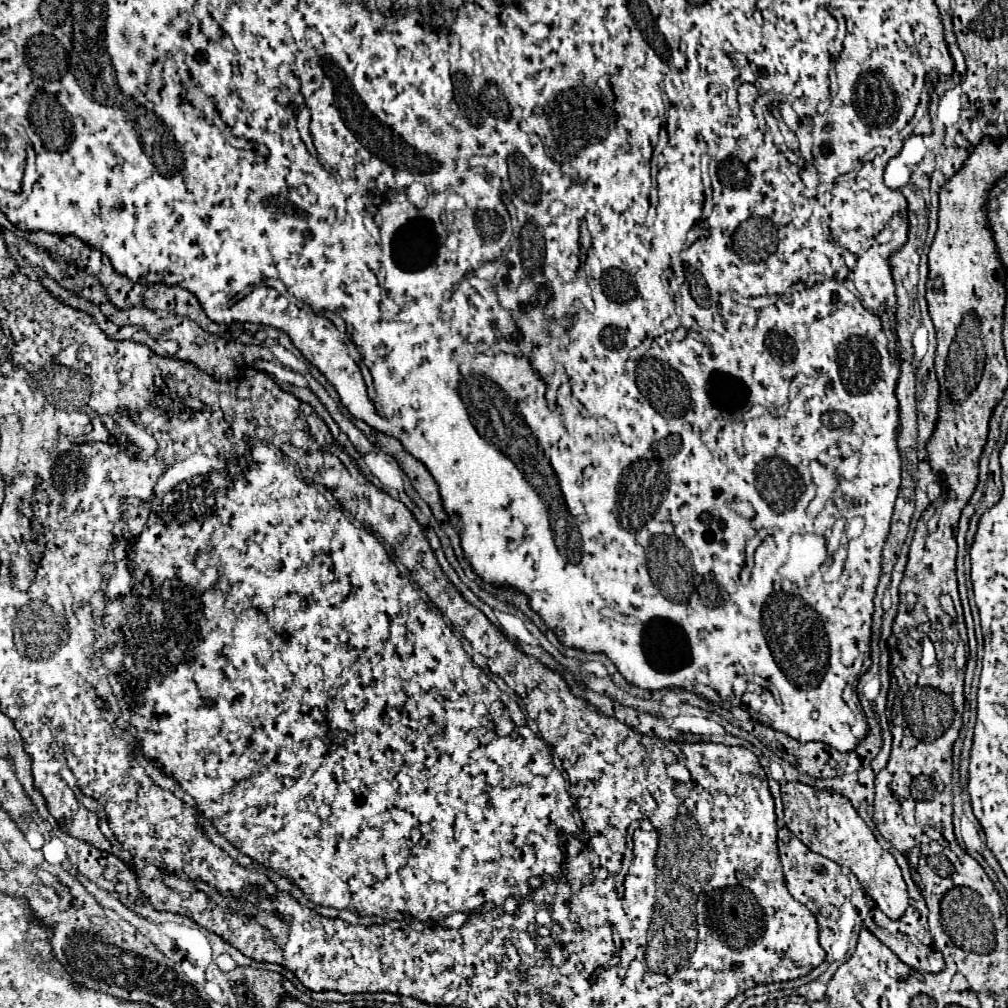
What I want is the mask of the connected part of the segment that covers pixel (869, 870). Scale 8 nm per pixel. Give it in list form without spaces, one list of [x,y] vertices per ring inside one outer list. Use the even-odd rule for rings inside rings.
[[[797,781],[781,785],[781,797],[785,809],[785,825],[801,843],[805,843],[811,851],[835,861],[837,865],[847,867],[887,917],[899,919],[905,913],[909,895],[899,865],[895,857],[877,843],[873,831],[859,817],[847,797],[831,789],[819,789]]]

